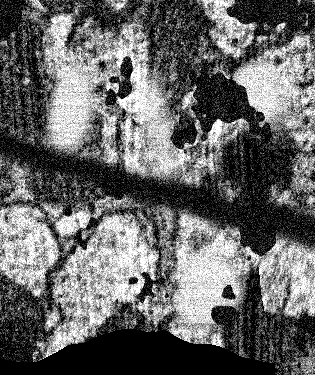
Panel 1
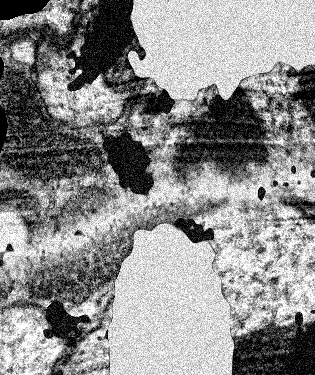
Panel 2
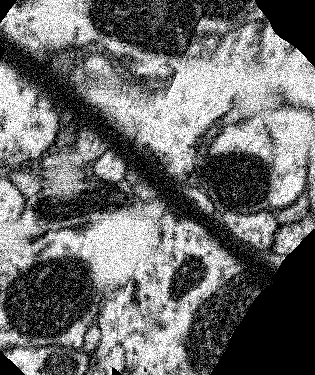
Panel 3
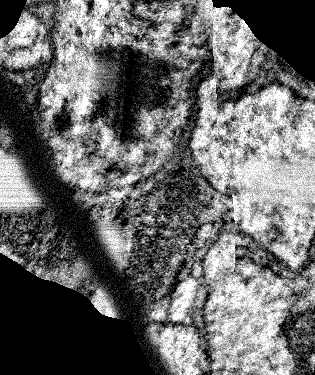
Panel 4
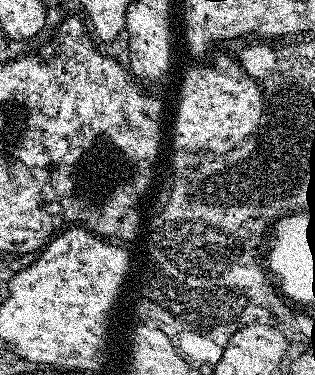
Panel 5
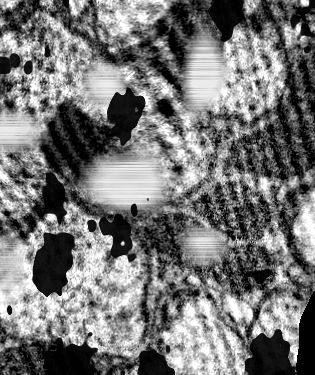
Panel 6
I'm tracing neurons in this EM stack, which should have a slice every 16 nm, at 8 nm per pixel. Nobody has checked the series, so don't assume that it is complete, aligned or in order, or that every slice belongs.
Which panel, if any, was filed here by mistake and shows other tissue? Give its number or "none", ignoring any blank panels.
3

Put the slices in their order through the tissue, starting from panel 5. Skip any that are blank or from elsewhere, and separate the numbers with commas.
5, 6, 1, 2, 4

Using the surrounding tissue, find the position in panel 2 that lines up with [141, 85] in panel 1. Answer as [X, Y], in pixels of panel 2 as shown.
[103, 89]

